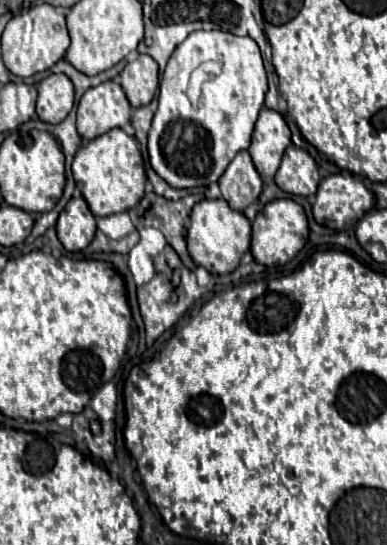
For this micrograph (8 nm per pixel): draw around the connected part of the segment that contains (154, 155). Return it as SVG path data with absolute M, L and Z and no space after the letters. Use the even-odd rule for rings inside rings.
M198 30L190 34L170 56L168 66L164 70L164 78L160 82L160 94L158 94L158 110L152 120L152 128L148 132L148 156L154 172L168 182L172 188L184 190L184 188L208 188L210 184L216 184L222 174L226 172L226 166L234 160L234 156L242 150L250 148L250 138L258 120L258 114L264 106L264 96L268 92L266 82L266 70L262 64L262 56L258 50L258 44L252 38L242 38L224 30ZM206 60L218 60L224 64L226 80L220 84L220 100L202 100L200 108L194 110L186 98L186 86L192 70L200 66Z

